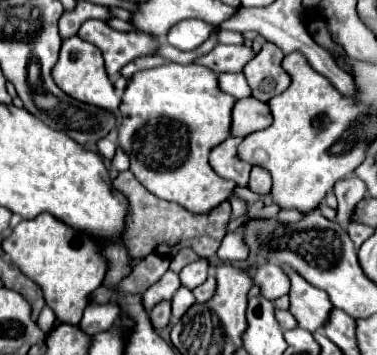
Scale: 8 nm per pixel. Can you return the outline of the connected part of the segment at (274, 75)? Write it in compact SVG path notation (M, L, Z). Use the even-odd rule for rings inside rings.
M269 41L263 43L261 51L245 65L243 73L251 87L251 97L269 101L289 87L289 75L281 69L281 49Z

